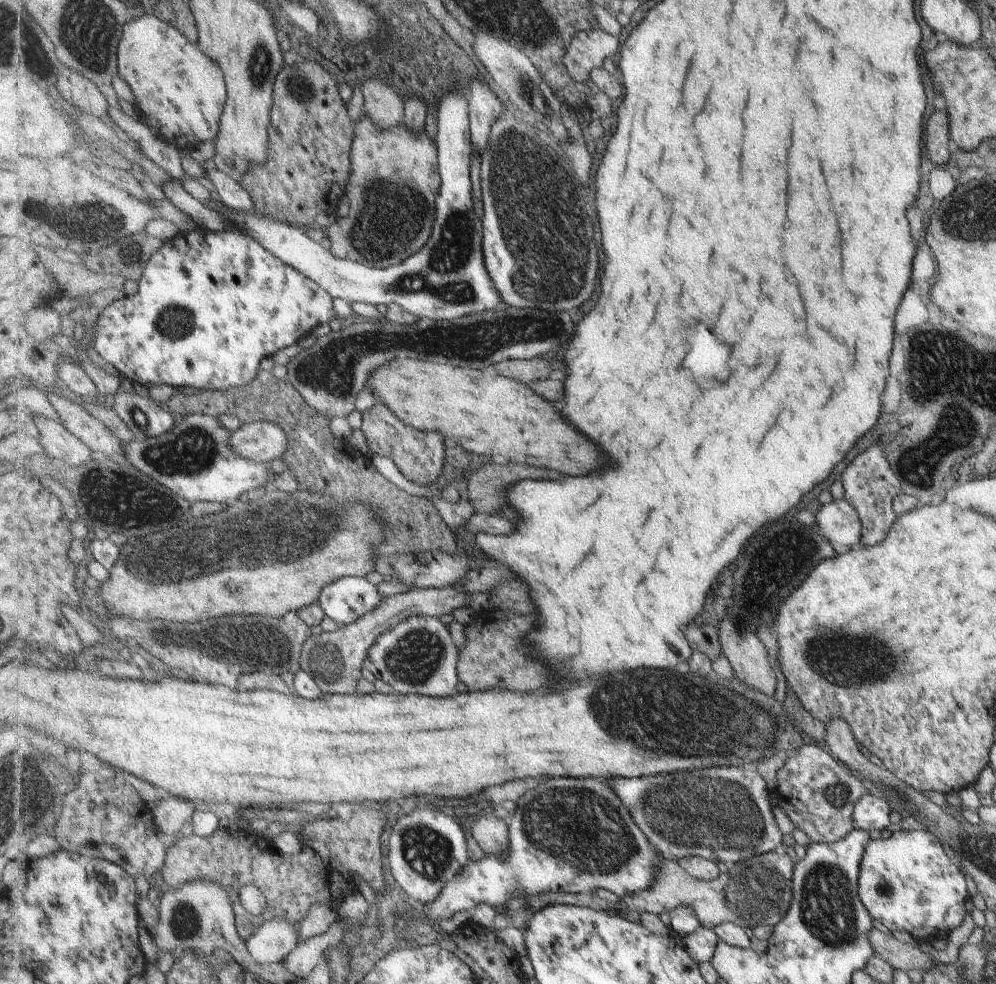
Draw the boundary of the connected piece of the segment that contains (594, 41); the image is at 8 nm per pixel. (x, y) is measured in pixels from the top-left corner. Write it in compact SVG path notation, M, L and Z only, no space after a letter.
M602 27L580 31L566 51L567 71L574 76L577 84L592 87L592 74L596 69L604 69L608 57L620 52L620 40L605 32Z

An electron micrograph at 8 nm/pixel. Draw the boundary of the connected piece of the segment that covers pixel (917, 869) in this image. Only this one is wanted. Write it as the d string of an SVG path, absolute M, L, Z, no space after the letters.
M896 831L890 838L874 839L874 844L868 841L866 860L861 860L859 874L859 896L862 904L874 912L874 920L882 922L890 932L906 930L920 940L930 938L932 932L947 933L952 928L958 928L966 918L966 878L960 872L960 866L950 862L940 840L928 831Z

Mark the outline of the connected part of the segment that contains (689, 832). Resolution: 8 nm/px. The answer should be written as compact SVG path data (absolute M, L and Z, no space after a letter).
M711 766L690 772L616 778L612 786L664 858L700 856L734 864L773 851L782 842L766 784L752 766Z

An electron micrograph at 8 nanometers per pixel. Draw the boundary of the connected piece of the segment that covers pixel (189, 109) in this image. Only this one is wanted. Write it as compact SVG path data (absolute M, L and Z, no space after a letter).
M132 16L126 26L119 48L120 76L135 94L137 110L143 121L183 151L192 151L200 142L215 141L221 134L221 120L229 97L225 72L221 65L196 44L188 42L176 26L164 22L160 16Z

